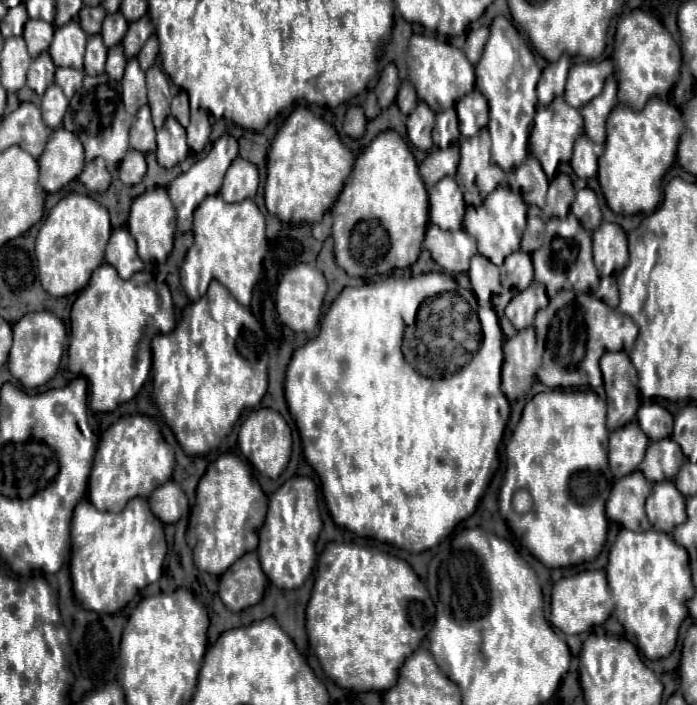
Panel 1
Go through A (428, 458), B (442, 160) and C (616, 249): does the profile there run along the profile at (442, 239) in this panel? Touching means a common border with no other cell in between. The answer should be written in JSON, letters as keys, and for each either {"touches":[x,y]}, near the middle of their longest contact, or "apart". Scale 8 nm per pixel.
{"A":{"touches":[444,271]},"B":"apart","C":"apart"}

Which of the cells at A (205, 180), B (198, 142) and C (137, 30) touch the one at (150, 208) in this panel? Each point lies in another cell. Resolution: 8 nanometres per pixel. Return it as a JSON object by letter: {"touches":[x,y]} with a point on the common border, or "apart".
{"A":{"touches":[173,206]},"B":"apart","C":"apart"}

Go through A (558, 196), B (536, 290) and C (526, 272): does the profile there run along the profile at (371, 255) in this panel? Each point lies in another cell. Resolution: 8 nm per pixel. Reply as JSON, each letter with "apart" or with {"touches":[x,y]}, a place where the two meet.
{"A":"apart","B":"apart","C":"apart"}

